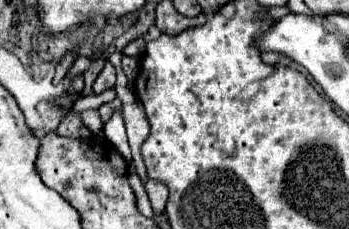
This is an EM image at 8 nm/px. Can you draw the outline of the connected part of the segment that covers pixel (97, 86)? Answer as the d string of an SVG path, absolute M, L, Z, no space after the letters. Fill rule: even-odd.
M106 62L104 70L100 72L100 76L94 82L94 94L100 94L100 92L104 92L108 88L114 88L114 82L116 82L116 70L114 70L114 66L110 62Z

